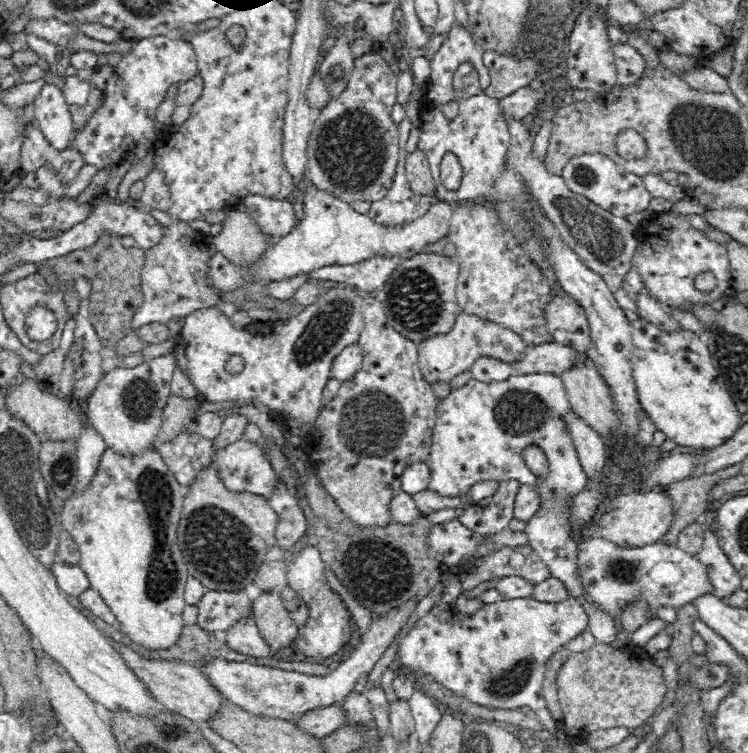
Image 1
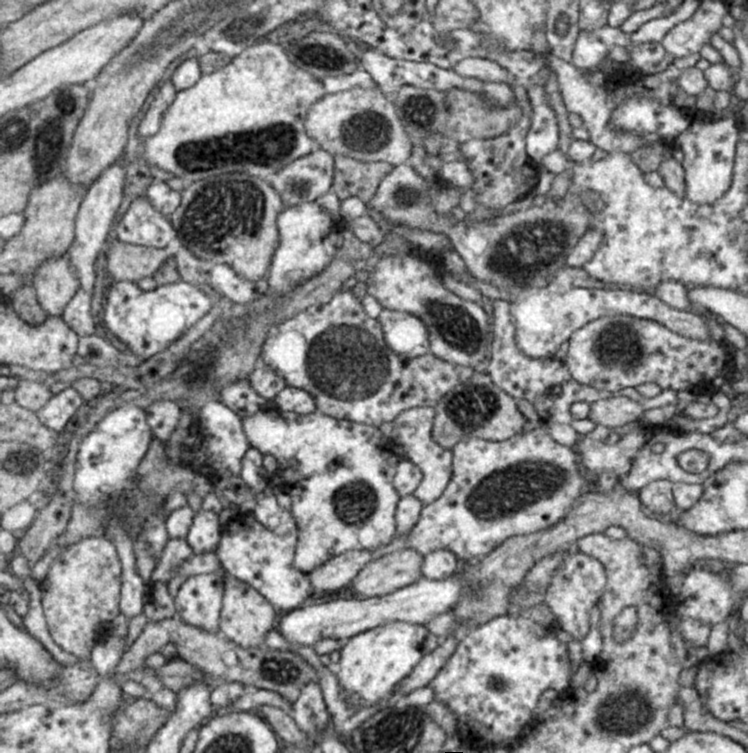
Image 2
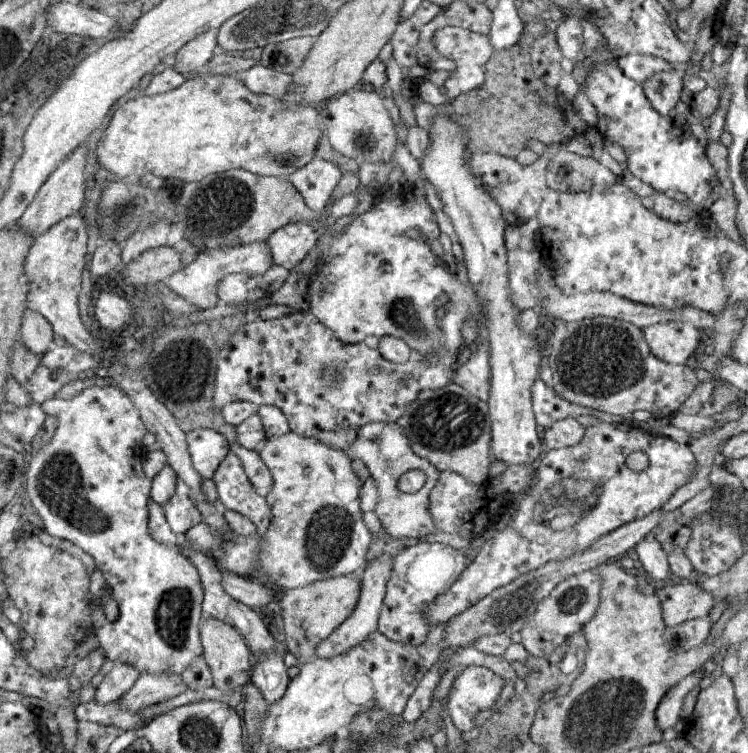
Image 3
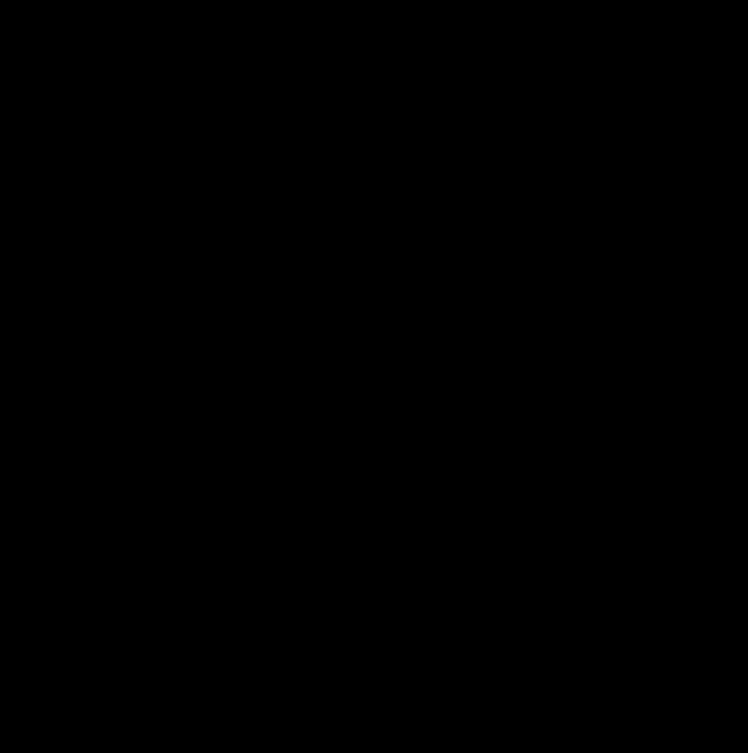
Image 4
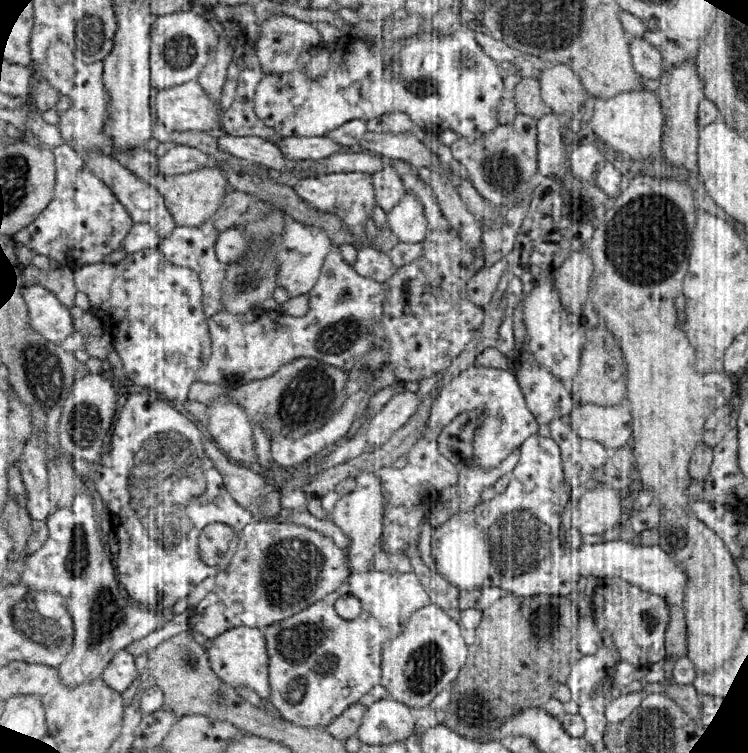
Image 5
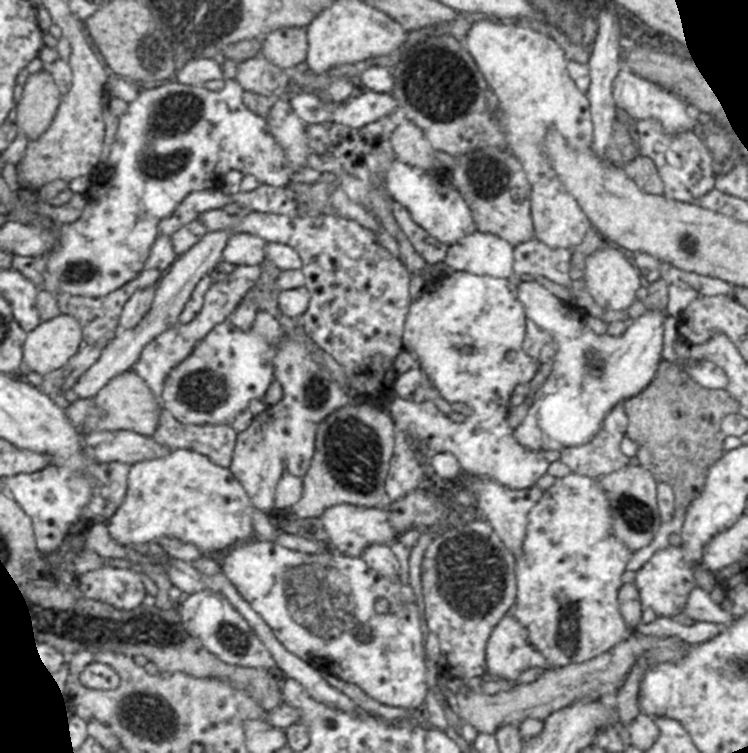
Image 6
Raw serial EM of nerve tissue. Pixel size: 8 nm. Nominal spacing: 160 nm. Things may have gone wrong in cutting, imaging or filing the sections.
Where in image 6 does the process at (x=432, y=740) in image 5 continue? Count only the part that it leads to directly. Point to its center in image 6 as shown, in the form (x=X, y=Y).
(x=732, y=546)

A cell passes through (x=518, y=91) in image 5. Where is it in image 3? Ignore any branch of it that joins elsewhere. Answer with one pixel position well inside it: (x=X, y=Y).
(x=44, y=385)

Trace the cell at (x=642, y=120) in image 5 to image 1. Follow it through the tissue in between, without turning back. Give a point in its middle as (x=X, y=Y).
(x=270, y=692)

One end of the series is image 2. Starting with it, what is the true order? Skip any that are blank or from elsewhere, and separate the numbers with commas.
2, 1, 3, 6, 5

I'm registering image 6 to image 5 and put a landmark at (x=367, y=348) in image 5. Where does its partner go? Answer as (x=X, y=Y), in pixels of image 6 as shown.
(x=347, y=364)

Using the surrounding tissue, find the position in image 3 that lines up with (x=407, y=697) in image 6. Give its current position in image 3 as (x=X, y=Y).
(x=686, y=458)

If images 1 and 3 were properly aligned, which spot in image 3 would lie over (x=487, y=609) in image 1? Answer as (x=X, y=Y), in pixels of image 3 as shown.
(x=137, y=479)

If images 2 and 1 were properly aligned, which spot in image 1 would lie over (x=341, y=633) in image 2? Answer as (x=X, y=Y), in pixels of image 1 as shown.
(x=641, y=428)

